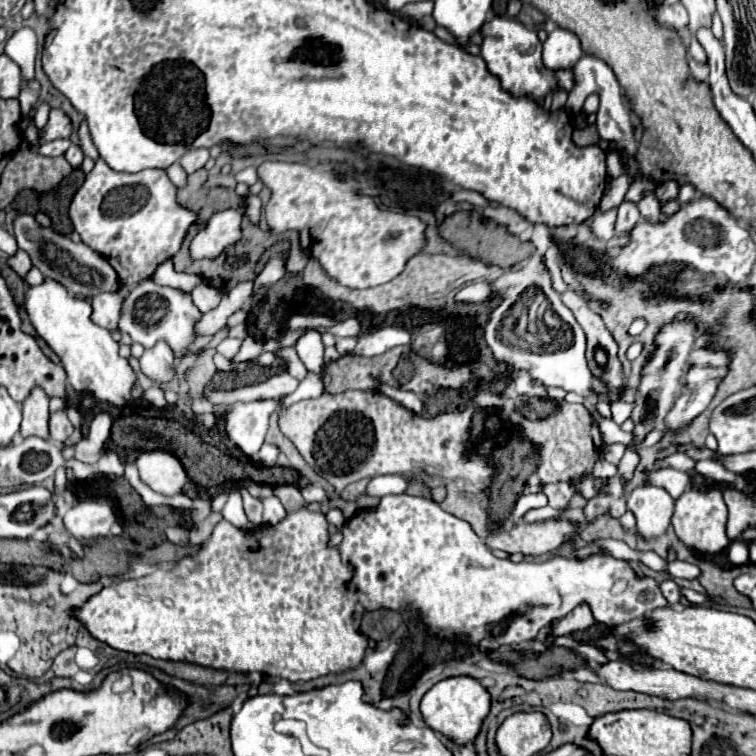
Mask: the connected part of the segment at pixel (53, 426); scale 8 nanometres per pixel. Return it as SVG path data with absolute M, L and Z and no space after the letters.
M64 410L54 412L50 416L50 438L54 442L64 442L72 432L74 432L74 426L70 424L70 420L68 420Z

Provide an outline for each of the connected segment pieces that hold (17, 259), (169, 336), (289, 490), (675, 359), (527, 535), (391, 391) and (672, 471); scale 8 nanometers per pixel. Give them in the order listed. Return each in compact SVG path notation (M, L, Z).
M20 250L16 256L8 258L8 264L12 266L12 270L16 270L16 274L18 274L20 278L26 278L26 274L28 274L30 268L32 268L32 260L30 260L28 252L24 252L24 250Z
M152 278L140 282L122 302L118 330L126 332L132 342L142 344L144 348L154 346L164 340L172 348L176 358L184 358L190 352L190 344L196 342L194 326L202 318L202 312L192 302L192 296L170 286L160 286Z
M284 484L284 486L276 486L272 492L284 504L284 508L288 512L296 512L296 510L300 510L306 504L304 498L302 498L302 494L300 494L300 490L296 486Z
M680 312L672 318L672 322L664 324L656 338L654 338L654 350L648 358L648 362L642 366L640 370L640 384L636 390L636 400L634 400L634 410L632 410L632 422L634 422L634 442L630 446L626 446L626 452L622 456L622 460L618 462L618 476L622 476L624 482L628 482L634 476L636 466L640 464L640 456L636 452L636 446L654 430L658 428L658 416L666 414L668 408L672 408L674 398L680 392L680 380L684 376L684 368L686 368L686 360L688 354L692 350L692 344L696 340L696 330L698 330L698 318L688 318L686 312Z
M546 520L546 522L520 522L510 532L490 532L486 542L490 548L504 552L522 552L524 556L540 556L556 550L566 538L576 536L574 524L568 520Z
M382 384L378 390L380 390L382 394L386 394L388 398L396 400L400 406L404 406L404 408L408 408L408 410L420 414L420 410L422 410L422 400L420 400L418 394L414 394L414 392L404 392L404 390L398 390L398 388L392 388L392 386L386 386L386 384Z
M664 468L658 472L648 472L646 480L656 486L664 486L672 498L678 498L692 482L692 472L694 470L684 472L684 470L676 470L676 468Z

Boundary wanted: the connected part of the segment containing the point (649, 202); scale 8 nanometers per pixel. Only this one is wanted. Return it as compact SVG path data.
M644 192L642 198L638 200L638 208L640 208L640 214L646 218L646 220L660 220L660 202L658 198L654 196L654 192Z

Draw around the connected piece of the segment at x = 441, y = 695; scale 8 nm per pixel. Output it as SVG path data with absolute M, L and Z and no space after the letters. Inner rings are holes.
M454 676L454 678L434 684L424 694L420 712L422 712L426 726L430 726L434 732L446 736L456 746L464 746L464 744L474 742L478 736L482 722L490 712L490 694L478 680L468 678L468 676Z

